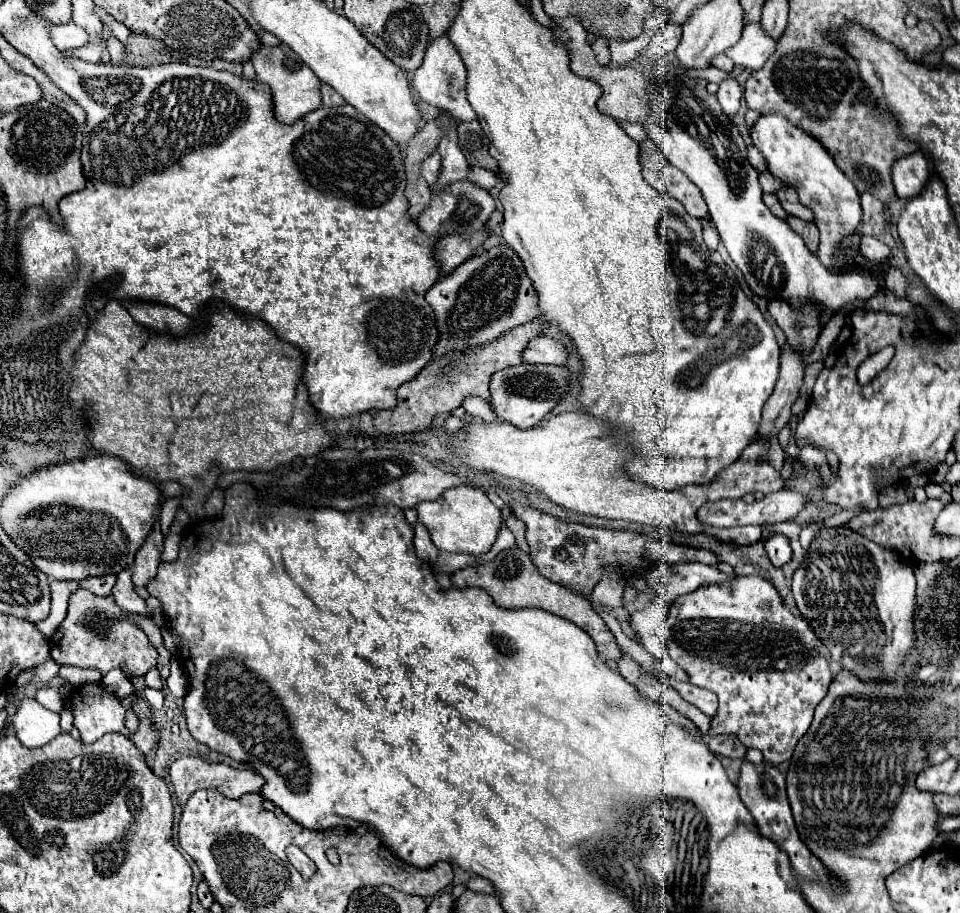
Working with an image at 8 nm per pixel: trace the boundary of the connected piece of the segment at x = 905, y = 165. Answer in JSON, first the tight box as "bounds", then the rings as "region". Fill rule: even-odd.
{"bounds":[893,151,931,201],"region":[[[917,151],[903,159],[899,159],[893,165],[893,185],[897,191],[897,197],[903,201],[909,201],[923,193],[927,183],[931,181],[931,167],[929,161]]]}

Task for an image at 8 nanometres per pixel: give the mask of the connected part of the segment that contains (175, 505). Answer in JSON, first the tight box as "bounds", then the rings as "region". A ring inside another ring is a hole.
{"bounds":[160,498,180,527],"region":[[[178,498],[165,499],[161,506],[160,527],[170,527],[180,507]]]}

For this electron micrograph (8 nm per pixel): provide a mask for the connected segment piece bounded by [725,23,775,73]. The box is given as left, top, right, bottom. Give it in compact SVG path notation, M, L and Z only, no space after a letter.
M751 23L743 29L739 43L727 49L725 55L735 65L741 65L743 71L753 73L759 71L759 67L763 67L763 63L769 59L773 51L775 51L775 41L761 31L761 23Z

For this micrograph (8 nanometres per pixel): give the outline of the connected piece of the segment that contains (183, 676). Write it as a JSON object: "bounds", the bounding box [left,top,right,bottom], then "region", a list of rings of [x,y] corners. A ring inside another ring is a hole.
{"bounds":[167,659,187,699],"region":[[[171,659],[171,675],[167,679],[167,685],[169,685],[169,691],[173,693],[173,697],[181,697],[181,699],[185,697],[185,693],[187,693],[187,673],[177,659]]]}

